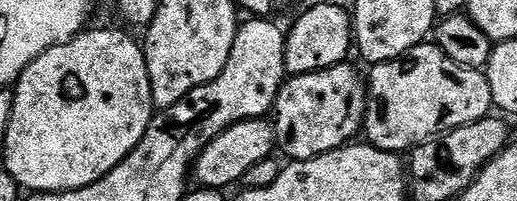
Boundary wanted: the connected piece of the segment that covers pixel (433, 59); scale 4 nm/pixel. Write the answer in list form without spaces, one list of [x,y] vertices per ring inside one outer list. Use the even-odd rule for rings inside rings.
[[[426,41],[413,47],[398,59],[386,63],[372,64],[373,71],[367,75],[367,102],[365,104],[365,122],[363,135],[366,135],[368,146],[377,147],[380,151],[405,153],[425,142],[438,133],[453,131],[456,127],[471,125],[475,121],[486,118],[494,110],[491,97],[491,85],[481,71],[473,71],[470,67],[460,67],[451,61],[437,48],[436,42]]]

